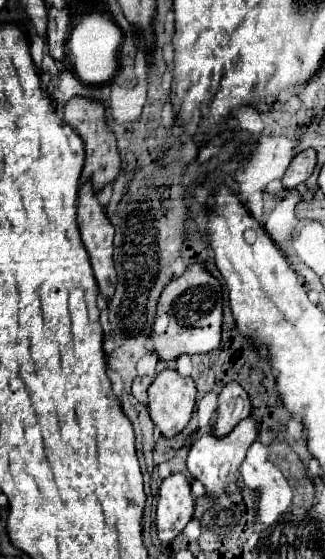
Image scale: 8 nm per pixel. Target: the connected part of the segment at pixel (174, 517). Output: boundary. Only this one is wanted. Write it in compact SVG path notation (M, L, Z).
M172 473L164 479L156 509L156 531L160 541L170 543L182 533L194 515L194 503L196 499L190 491L190 483L182 473Z

